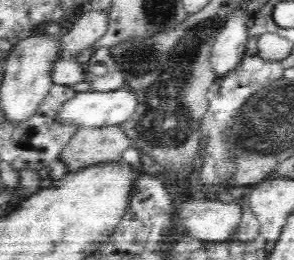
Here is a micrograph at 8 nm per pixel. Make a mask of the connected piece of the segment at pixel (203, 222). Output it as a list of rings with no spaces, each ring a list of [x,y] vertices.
[[[227,197],[190,199],[177,206],[185,234],[202,241],[227,241],[229,236],[235,235],[243,214],[241,209],[238,201]]]

